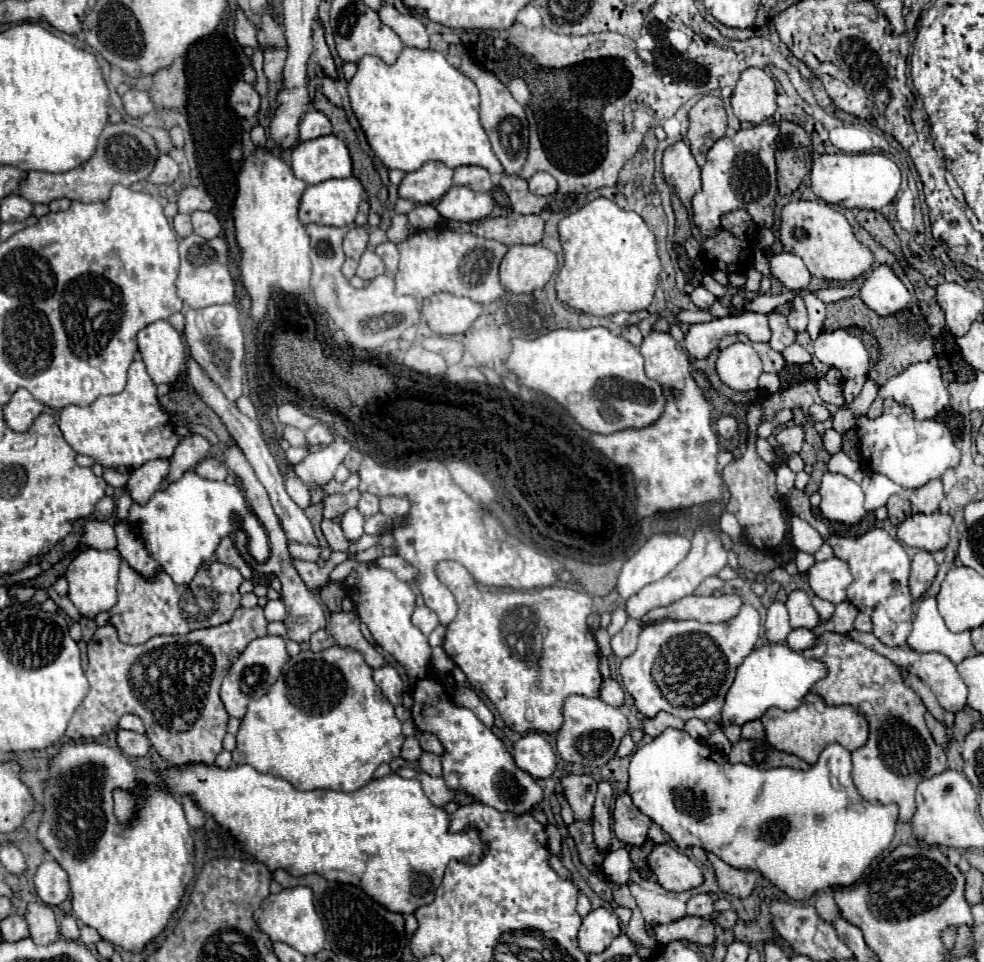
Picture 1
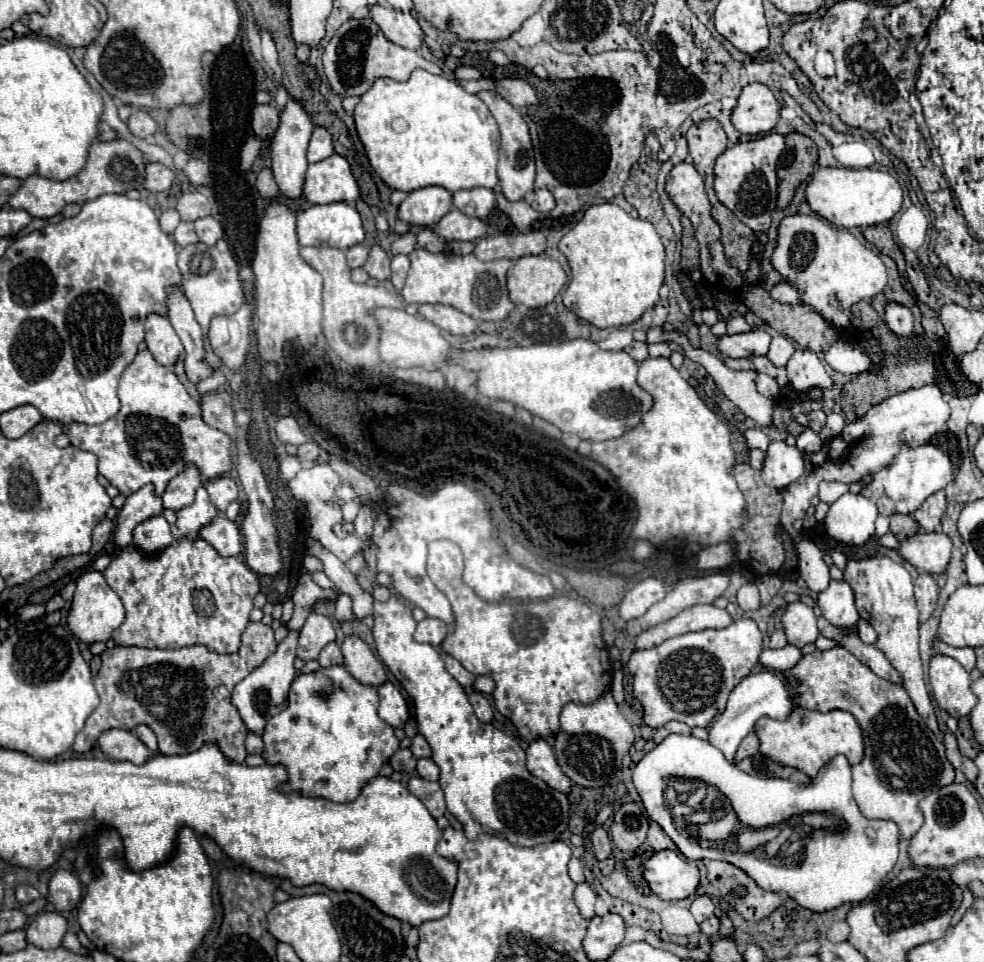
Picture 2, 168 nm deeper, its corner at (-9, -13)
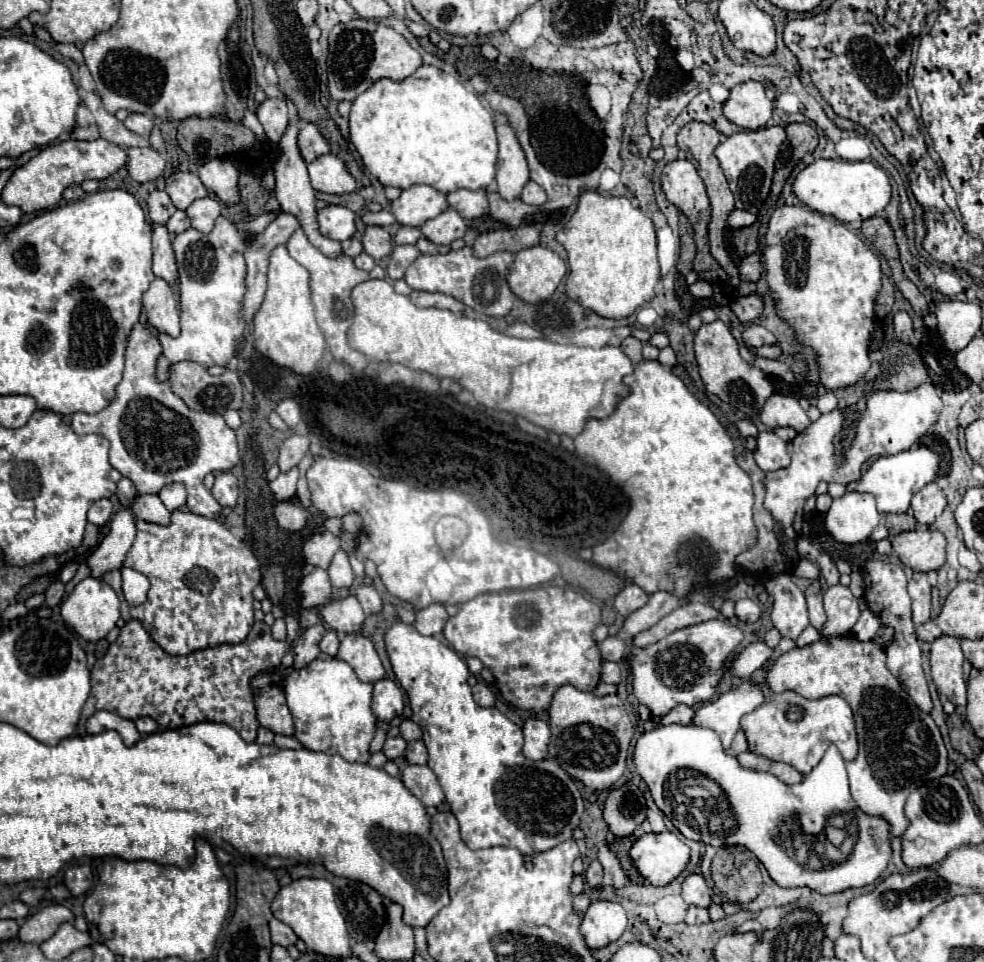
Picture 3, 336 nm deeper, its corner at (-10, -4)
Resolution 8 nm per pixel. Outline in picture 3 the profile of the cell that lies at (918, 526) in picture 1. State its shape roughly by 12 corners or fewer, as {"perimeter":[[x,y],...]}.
{"perimeter":[[934,528],[894,536],[892,550],[918,572],[946,562],[946,538]]}

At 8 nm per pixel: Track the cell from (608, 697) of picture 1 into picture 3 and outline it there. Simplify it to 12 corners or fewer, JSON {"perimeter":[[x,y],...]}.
{"perimeter":[[680,704],[662,716],[662,724],[690,724],[694,708]]}

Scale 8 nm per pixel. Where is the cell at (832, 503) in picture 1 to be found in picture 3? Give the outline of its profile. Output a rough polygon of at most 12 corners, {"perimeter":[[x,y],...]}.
{"perimeter":[[846,492],[824,526],[842,544],[870,538],[880,524],[874,496]]}

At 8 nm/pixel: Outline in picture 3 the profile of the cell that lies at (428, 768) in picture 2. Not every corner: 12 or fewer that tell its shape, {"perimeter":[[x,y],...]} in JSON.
{"perimeter":[[422,740],[408,742],[404,756],[410,764],[426,764]]}

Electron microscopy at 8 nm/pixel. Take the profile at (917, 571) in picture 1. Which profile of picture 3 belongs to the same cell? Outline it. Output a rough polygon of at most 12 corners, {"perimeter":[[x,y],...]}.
{"perimeter":[[924,572],[908,582],[912,620],[928,622],[932,586]]}

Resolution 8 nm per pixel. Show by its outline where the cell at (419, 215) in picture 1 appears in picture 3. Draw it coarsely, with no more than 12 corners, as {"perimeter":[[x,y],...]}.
{"perimeter":[[426,238],[416,242],[422,254],[446,254],[450,246],[436,246]]}

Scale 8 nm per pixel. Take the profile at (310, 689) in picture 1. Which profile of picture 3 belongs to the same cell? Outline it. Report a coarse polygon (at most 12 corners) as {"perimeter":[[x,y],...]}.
{"perimeter":[[338,658],[286,678],[294,736],[368,762],[372,684]]}

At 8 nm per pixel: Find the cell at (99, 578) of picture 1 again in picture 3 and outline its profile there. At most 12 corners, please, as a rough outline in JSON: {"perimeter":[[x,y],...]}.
{"perimeter":[[82,580],[60,616],[84,640],[108,636],[120,618],[116,592]]}

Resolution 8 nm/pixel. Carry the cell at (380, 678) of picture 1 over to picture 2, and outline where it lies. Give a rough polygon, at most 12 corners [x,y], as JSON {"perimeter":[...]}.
{"perimeter":[[391,681],[379,685],[379,717],[403,727],[409,711]]}

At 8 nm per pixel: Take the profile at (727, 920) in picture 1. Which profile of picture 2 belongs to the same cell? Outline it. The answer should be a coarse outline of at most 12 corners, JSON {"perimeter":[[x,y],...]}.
{"perimeter":[[719,917],[701,923],[701,931],[709,937],[719,937]]}

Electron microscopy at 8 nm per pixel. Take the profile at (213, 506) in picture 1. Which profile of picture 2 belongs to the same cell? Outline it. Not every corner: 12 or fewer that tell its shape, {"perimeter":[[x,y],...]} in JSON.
{"perimeter":[[199,487],[195,501],[177,511],[173,539],[197,541],[223,513]]}

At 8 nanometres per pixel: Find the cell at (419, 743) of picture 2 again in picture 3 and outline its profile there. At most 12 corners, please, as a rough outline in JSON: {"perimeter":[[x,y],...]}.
{"perimeter":[[402,720],[400,736],[404,740],[422,738],[422,730],[412,720]]}

